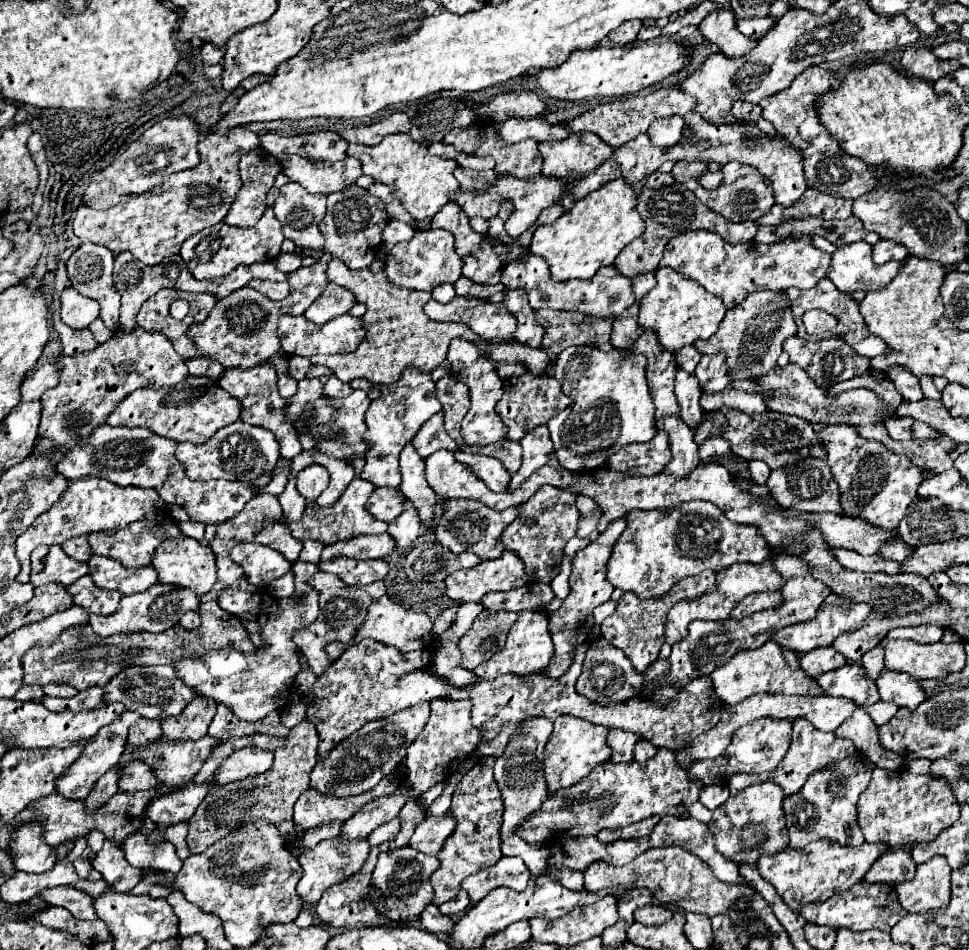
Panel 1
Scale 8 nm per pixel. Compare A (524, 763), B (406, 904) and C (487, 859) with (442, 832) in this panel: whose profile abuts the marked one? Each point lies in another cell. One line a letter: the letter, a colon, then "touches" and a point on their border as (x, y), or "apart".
A: apart
B: touches (420, 851)
C: touches (450, 833)

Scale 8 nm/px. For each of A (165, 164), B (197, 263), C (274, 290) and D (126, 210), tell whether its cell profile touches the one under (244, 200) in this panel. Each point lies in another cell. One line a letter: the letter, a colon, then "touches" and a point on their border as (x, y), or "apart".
A: apart
B: touches (256, 221)
C: apart
D: touches (240, 179)

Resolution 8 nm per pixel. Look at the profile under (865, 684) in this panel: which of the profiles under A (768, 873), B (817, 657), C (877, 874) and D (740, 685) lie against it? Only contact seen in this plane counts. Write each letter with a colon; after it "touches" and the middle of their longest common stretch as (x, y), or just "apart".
A: apart
B: touches (830, 670)
C: apart
D: touches (818, 685)

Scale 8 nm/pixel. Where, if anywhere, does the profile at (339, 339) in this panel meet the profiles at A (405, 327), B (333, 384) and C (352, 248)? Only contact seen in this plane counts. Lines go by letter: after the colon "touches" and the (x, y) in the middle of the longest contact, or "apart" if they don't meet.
A: touches (346, 353)
B: apart
C: apart

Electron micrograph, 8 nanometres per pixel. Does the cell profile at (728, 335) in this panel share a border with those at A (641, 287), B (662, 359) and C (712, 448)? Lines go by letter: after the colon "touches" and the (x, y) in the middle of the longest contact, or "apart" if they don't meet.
A: apart
B: apart
C: apart

